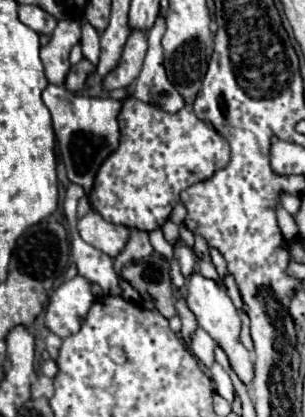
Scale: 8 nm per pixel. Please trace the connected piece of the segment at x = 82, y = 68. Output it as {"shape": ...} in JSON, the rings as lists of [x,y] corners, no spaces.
{"shape":[[[81,59],[77,65],[71,67],[67,79],[65,79],[65,87],[71,91],[79,91],[81,85],[85,85],[85,79],[89,73],[95,73],[95,65],[87,59]]]}

